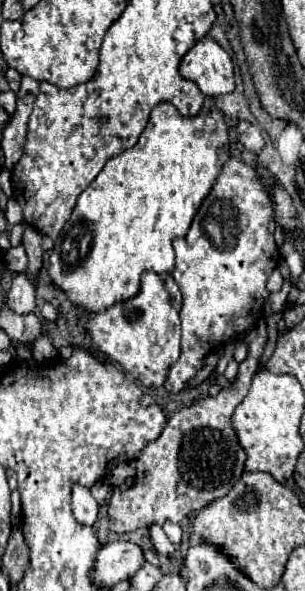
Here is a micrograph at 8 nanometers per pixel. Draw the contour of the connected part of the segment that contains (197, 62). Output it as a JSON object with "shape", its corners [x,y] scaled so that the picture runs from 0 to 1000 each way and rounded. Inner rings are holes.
{"shape":[[[662,63],[603,93],[590,107],[590,127],[636,137],[675,164],[767,154],[761,100],[695,63]]]}

